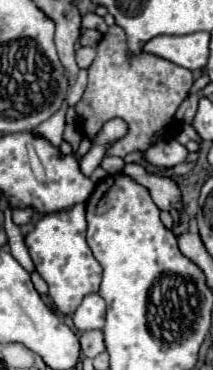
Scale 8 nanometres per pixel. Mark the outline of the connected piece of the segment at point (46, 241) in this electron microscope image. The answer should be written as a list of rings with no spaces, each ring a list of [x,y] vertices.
[[[75,204],[67,210],[45,214],[35,228],[25,236],[25,244],[29,254],[35,262],[37,272],[49,286],[49,296],[53,298],[55,306],[63,314],[73,314],[75,308],[81,304],[83,296],[97,292],[101,284],[101,264],[95,260],[91,248],[85,242],[85,204]]]

